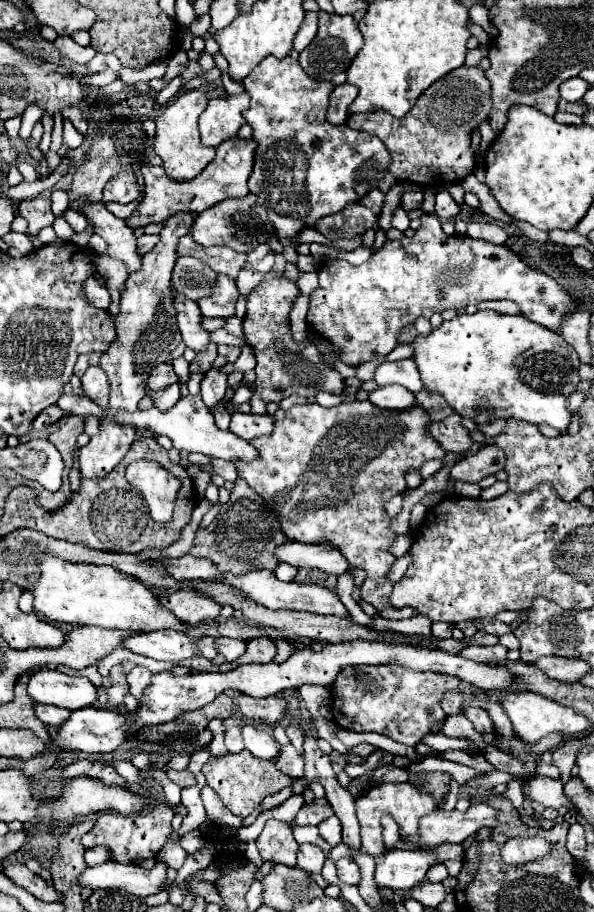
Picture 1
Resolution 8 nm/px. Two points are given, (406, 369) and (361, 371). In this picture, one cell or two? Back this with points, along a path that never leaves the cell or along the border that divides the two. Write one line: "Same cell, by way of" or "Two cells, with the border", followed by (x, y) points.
Two cells, with the border (373, 380), (373, 376), (375, 370), (377, 369), (377, 366), (387, 361)

